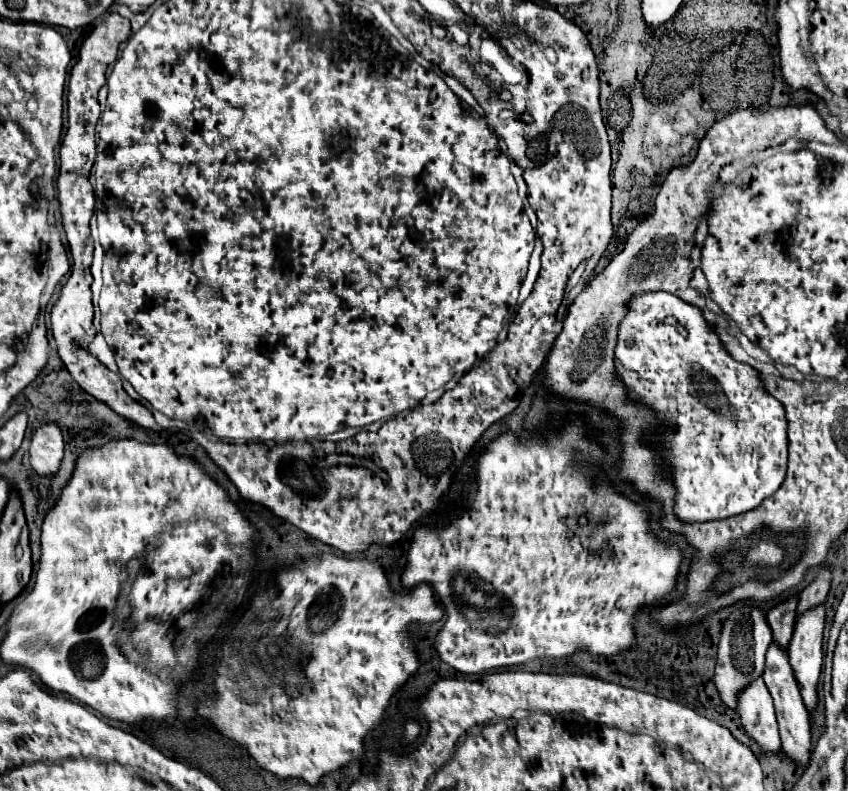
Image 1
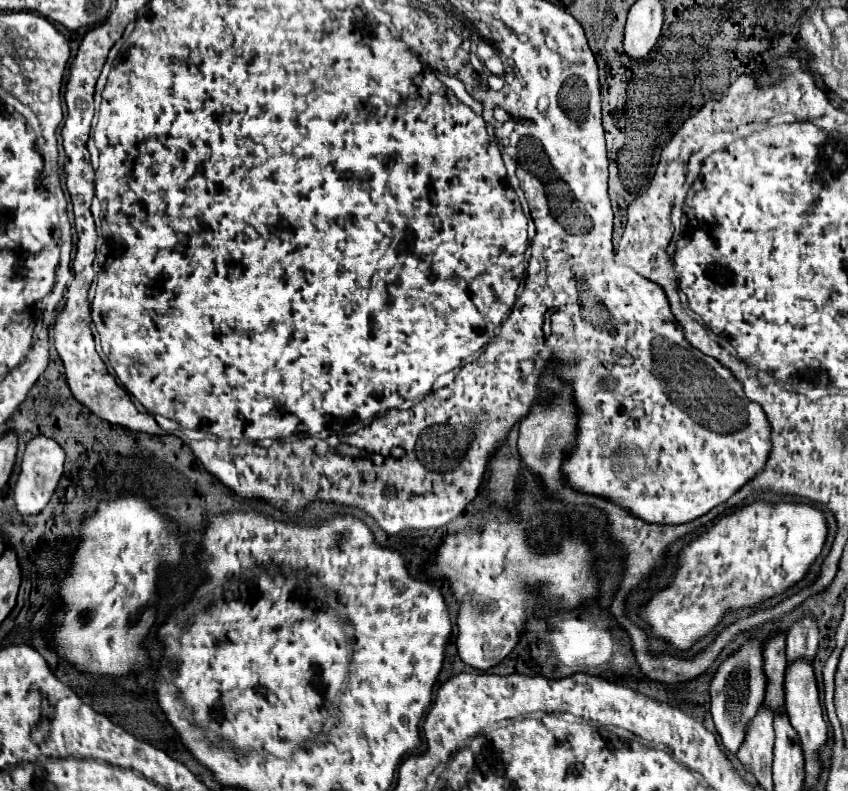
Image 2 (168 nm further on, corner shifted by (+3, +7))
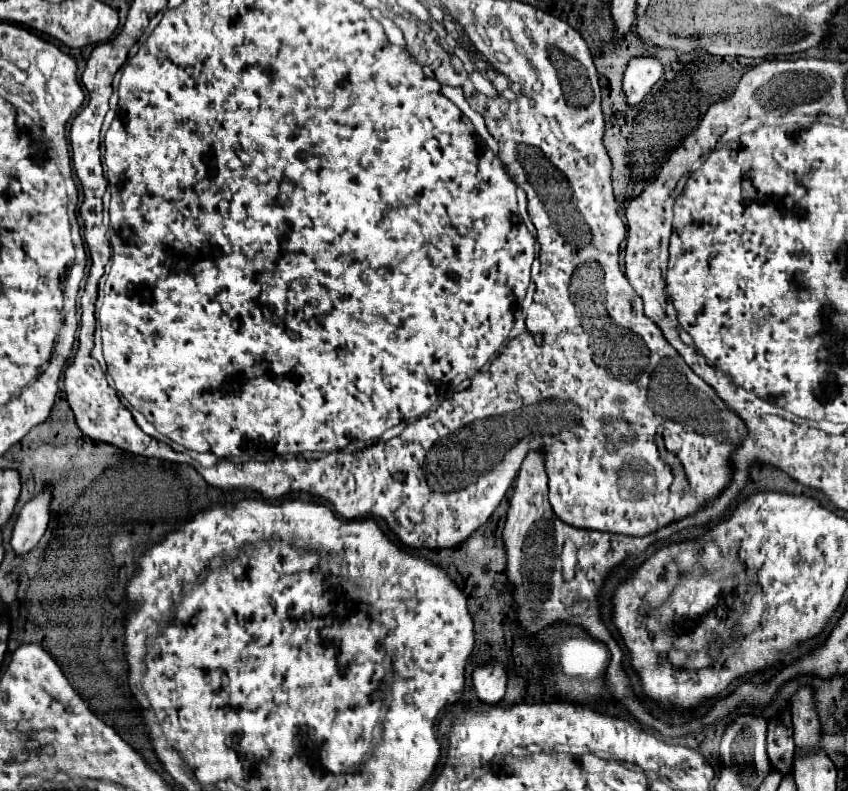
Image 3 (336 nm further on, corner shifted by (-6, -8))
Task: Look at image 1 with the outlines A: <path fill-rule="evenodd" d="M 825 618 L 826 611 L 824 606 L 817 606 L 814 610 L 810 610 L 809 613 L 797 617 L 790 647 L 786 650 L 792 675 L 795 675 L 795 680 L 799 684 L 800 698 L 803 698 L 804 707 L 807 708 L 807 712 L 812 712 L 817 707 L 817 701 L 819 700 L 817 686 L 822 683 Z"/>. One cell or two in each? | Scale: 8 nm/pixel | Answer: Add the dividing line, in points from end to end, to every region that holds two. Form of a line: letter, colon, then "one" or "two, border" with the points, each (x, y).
A: one

